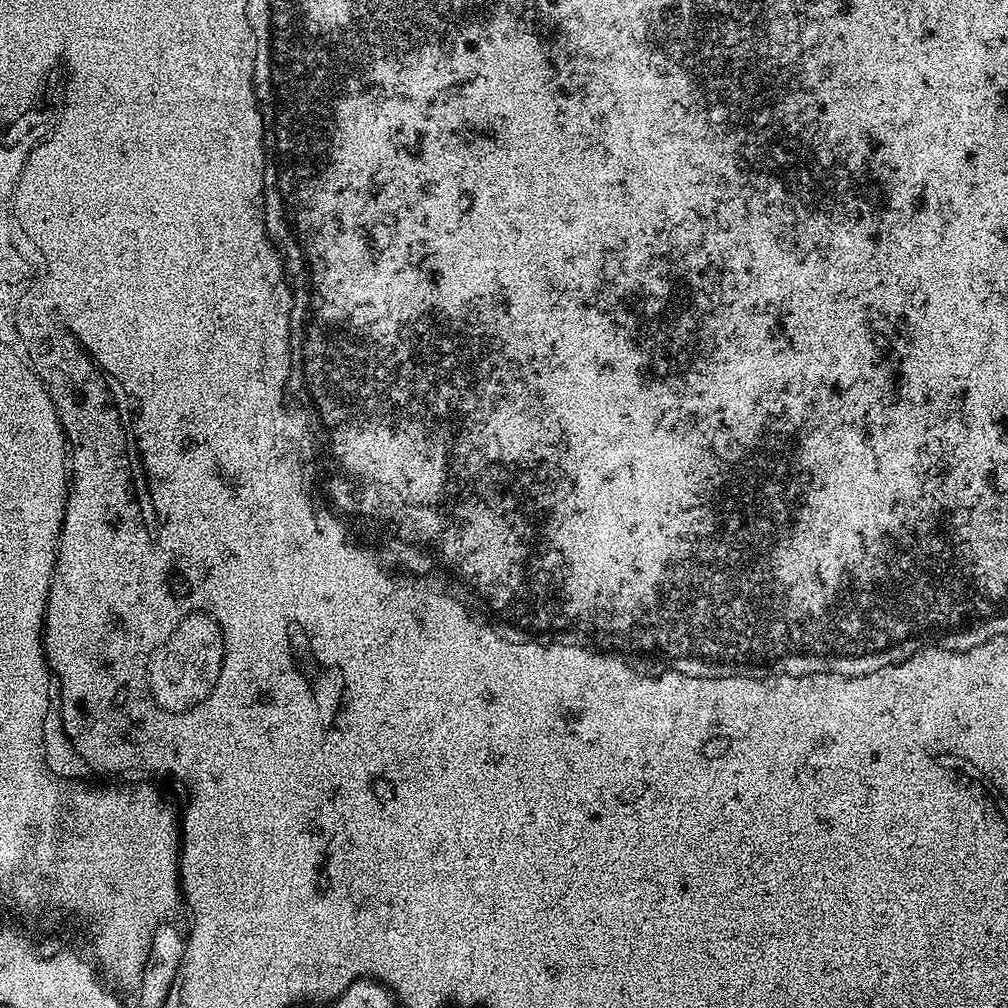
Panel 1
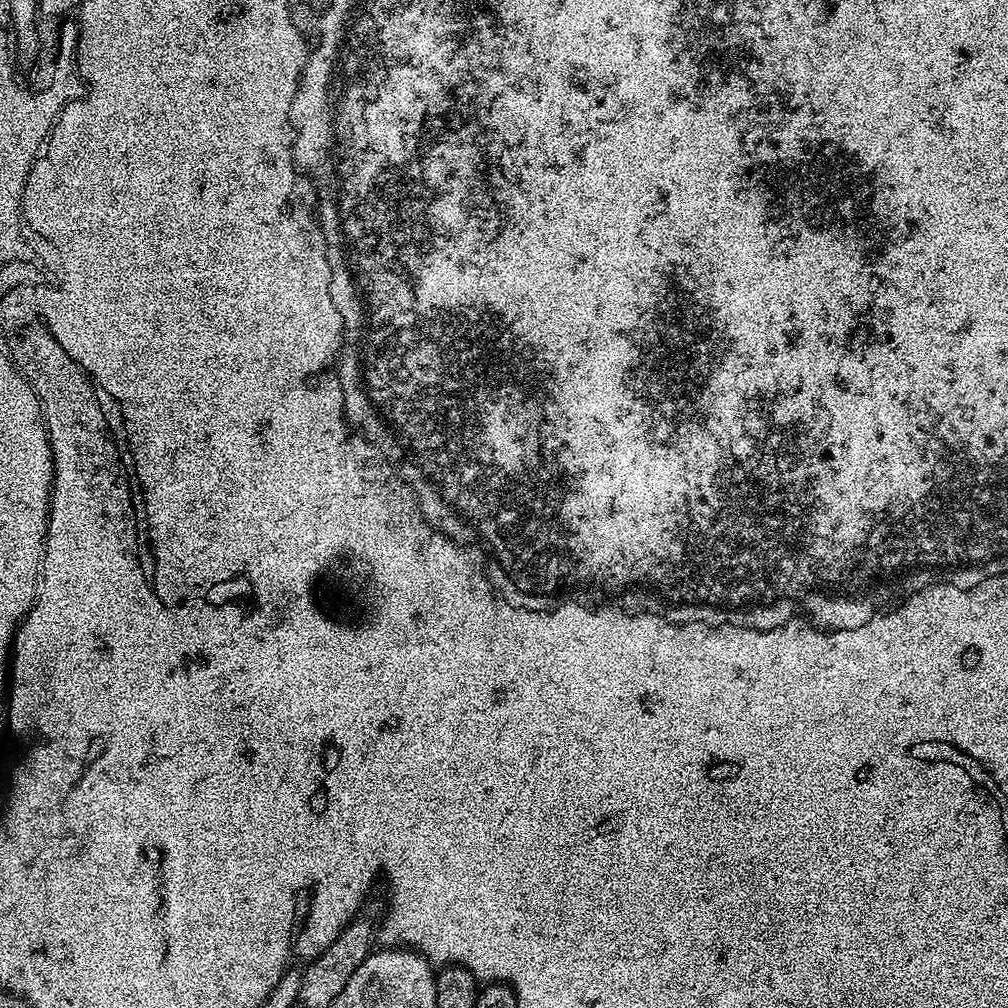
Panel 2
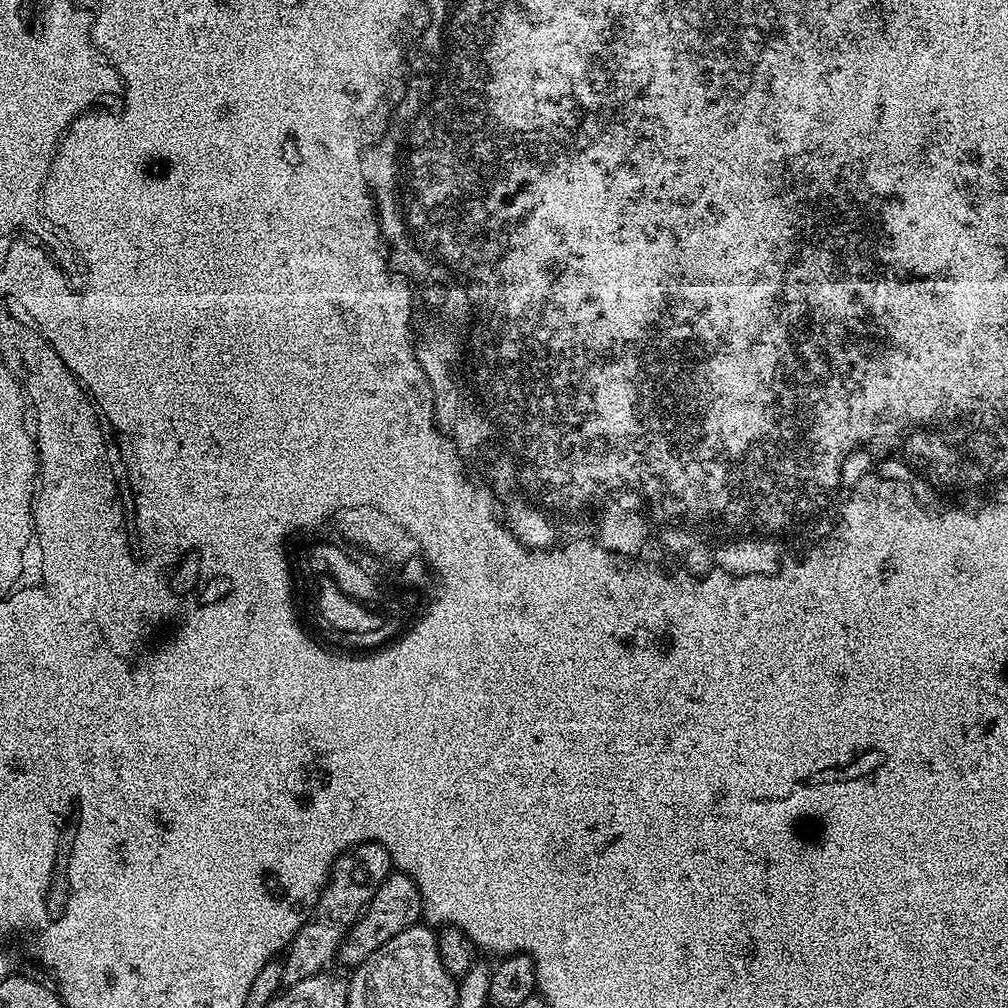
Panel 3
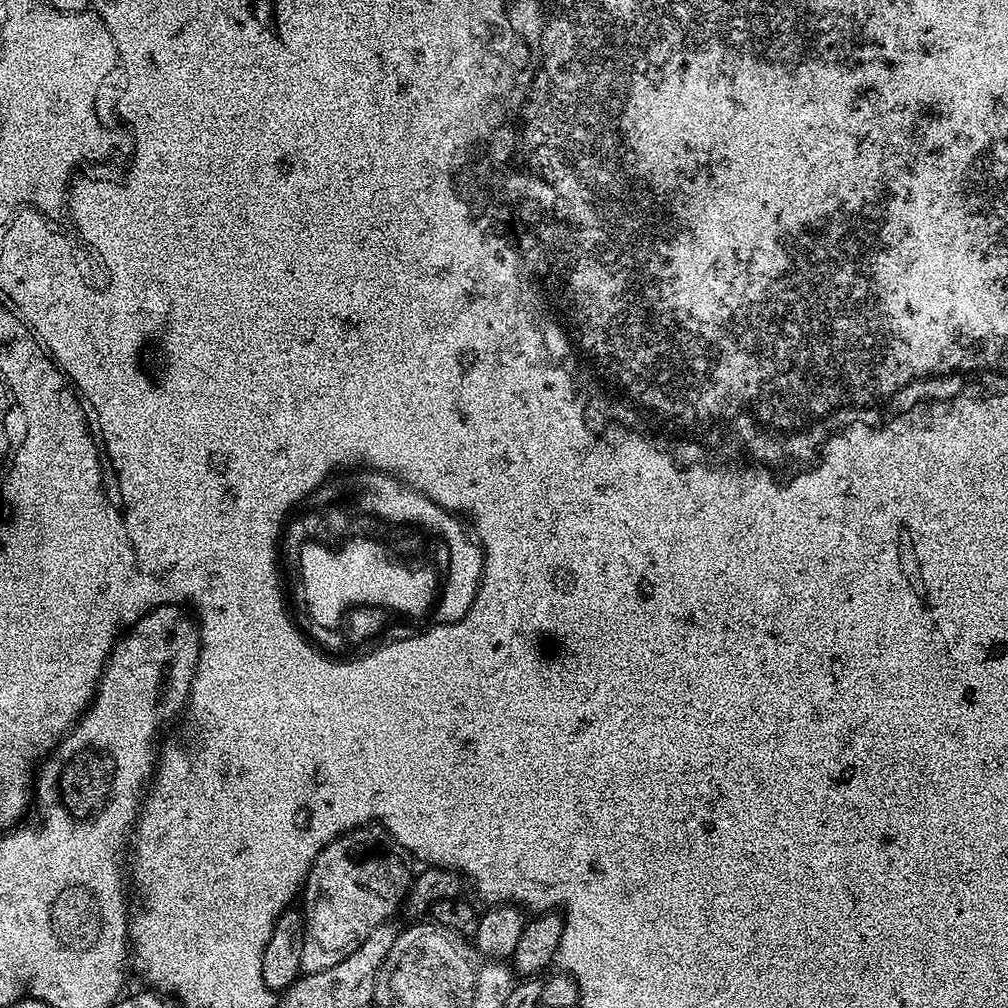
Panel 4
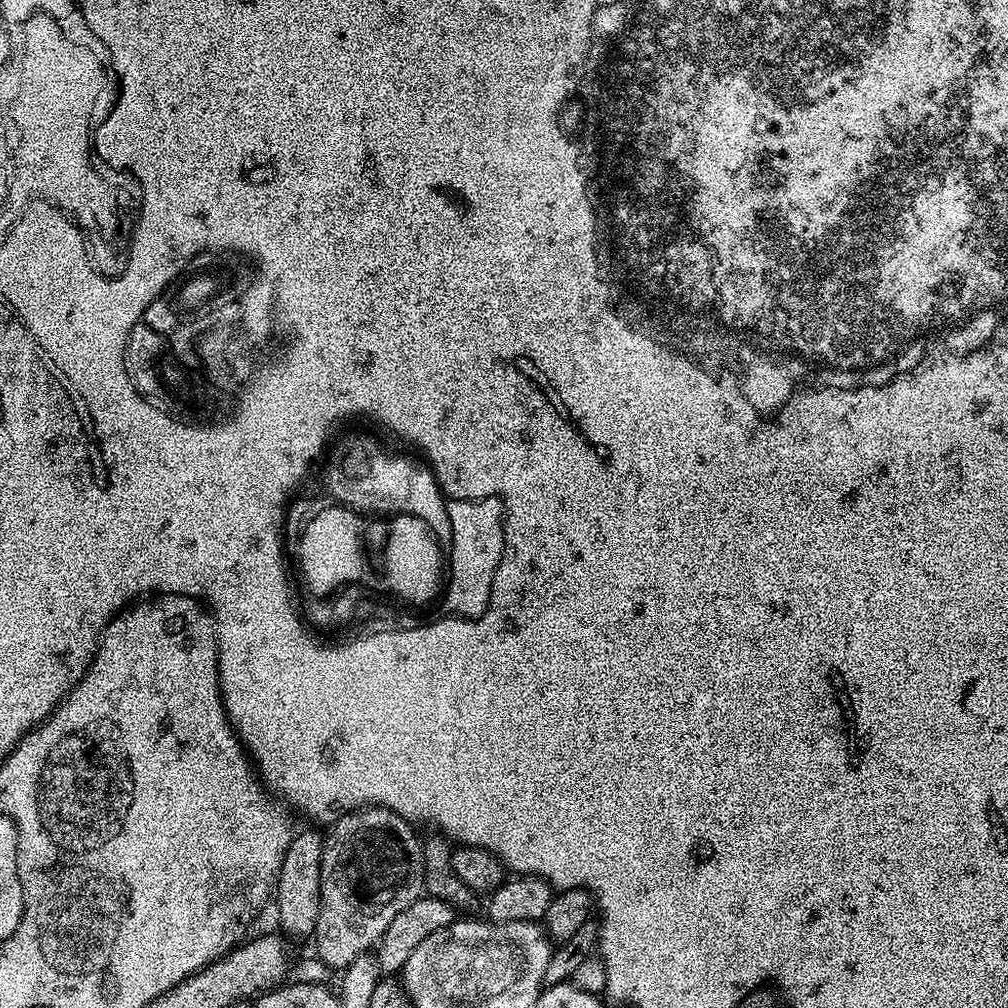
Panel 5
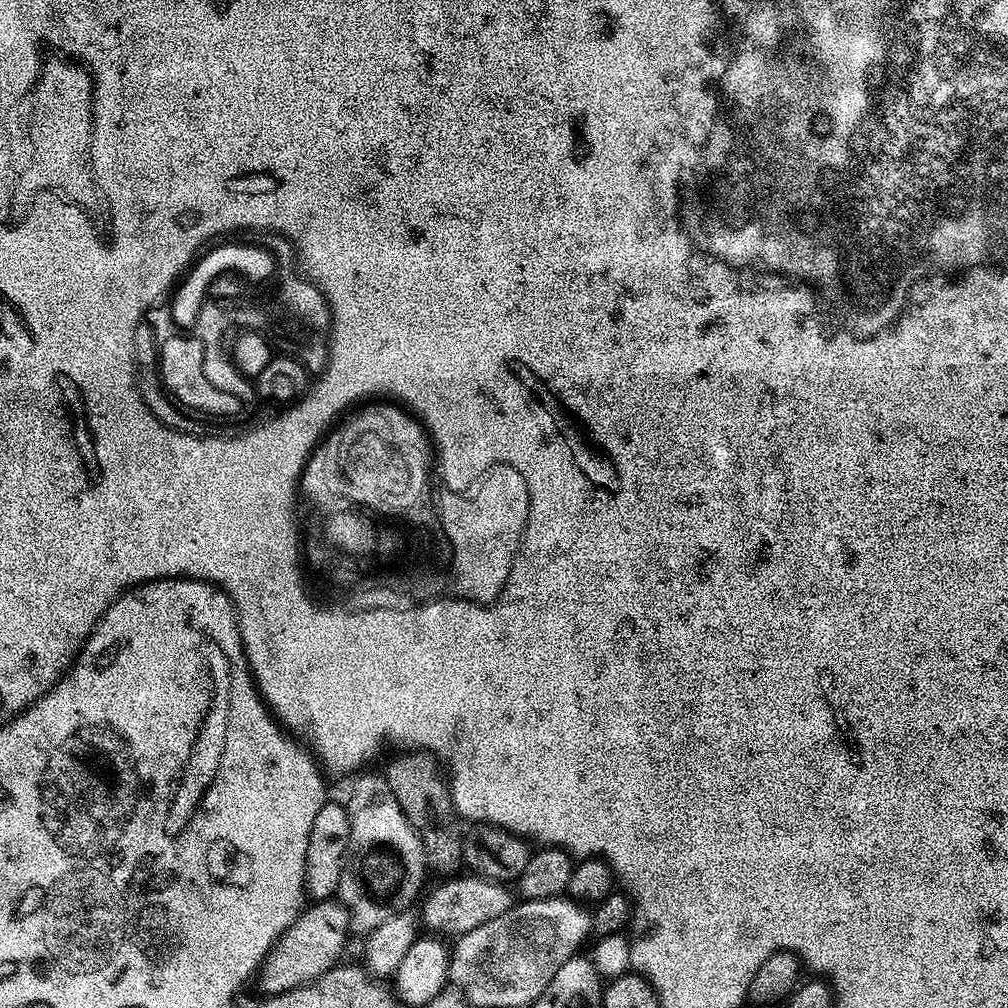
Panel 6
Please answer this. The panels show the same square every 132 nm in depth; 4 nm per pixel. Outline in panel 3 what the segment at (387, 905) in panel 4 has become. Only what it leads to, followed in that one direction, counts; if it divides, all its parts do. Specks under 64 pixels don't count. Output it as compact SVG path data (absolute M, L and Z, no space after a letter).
M375 842L357 844L356 847L349 848L347 852L341 852L336 857L328 882L324 885L324 890L316 903L316 909L283 953L282 978L285 985L297 984L302 982L302 978L310 978L325 971L331 965L328 963L337 959L340 945L348 937L354 922L363 914L374 898L378 886L382 886L382 882L393 868L388 851Z

